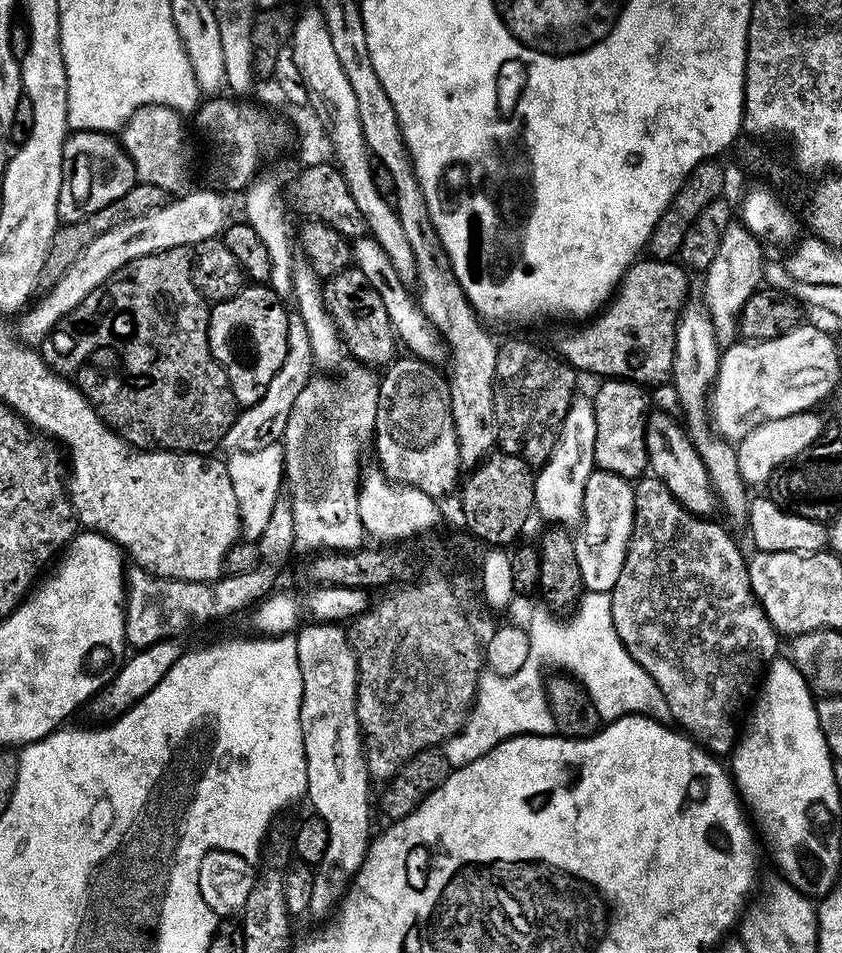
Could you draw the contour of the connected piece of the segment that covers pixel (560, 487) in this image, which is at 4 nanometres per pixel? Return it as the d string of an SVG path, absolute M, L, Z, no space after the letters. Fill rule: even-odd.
M577 394L556 437L556 445L550 454L548 463L535 473L536 506L538 516L552 526L576 526L584 518L584 491L586 482L594 470L594 410L591 399Z

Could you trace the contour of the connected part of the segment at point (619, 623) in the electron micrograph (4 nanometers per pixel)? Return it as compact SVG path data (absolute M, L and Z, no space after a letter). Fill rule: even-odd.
M652 478L641 479L635 485L636 517L632 537L626 550L622 574L618 574L618 582L610 593L614 630L634 662L638 662L638 666L642 666L642 670L646 670L646 674L654 678L658 690L662 690L668 703L669 717L673 721L676 719L675 723L701 748L707 748L717 757L724 758L736 746L742 717L767 672L768 665L777 659L778 633L763 610L754 603L752 587L748 581L746 556L740 553L739 546L732 541L731 531L726 530L716 540L706 540L704 566L660 566L662 552L656 552L652 544L644 544L642 538L642 510L648 512L648 516L656 514L654 520L662 520L664 512L678 512L670 504L672 495L666 494L667 488L658 479L656 486L652 486Z

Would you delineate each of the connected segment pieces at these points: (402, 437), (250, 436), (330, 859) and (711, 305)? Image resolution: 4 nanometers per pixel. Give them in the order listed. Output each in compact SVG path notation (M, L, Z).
M413 356L405 357L393 359L379 379L374 429L376 456L380 459L378 468L397 484L409 484L428 496L441 498L447 492L457 491L462 476L448 381L435 365Z
M298 314L291 315L288 319L288 345L286 346L286 358L282 366L278 366L278 374L270 378L270 386L266 386L266 394L258 398L256 404L249 408L237 411L236 420L226 430L222 441L225 453L257 452L271 444L279 444L286 430L286 422L289 421L290 410L302 388L314 375L312 351L310 350L310 334L306 332L306 326Z
M309 622L303 625L295 633L296 649L298 650L298 666L302 670L302 706L300 707L300 725L302 726L302 742L304 743L304 765L306 766L306 782L308 783L308 791L306 793L307 803L312 803L311 811L320 817L320 821L326 826L328 831L328 845L326 846L326 854L319 862L318 871L314 876L314 890L310 890L310 902L308 903L307 915L324 916L328 918L337 911L338 905L344 899L350 888L350 881L355 876L356 871L362 866L364 856L368 852L370 843L370 835L368 831L372 828L372 812L368 809L368 784L370 785L370 777L368 774L368 765L364 762L364 741L360 735L360 723L356 714L356 654L350 643L349 637L346 635L339 623L321 623Z
M730 222L724 228L718 254L704 270L703 305L708 311L714 326L714 334L719 349L728 348L739 337L740 311L745 303L759 291L763 283L766 255L762 252L763 243L740 222Z

